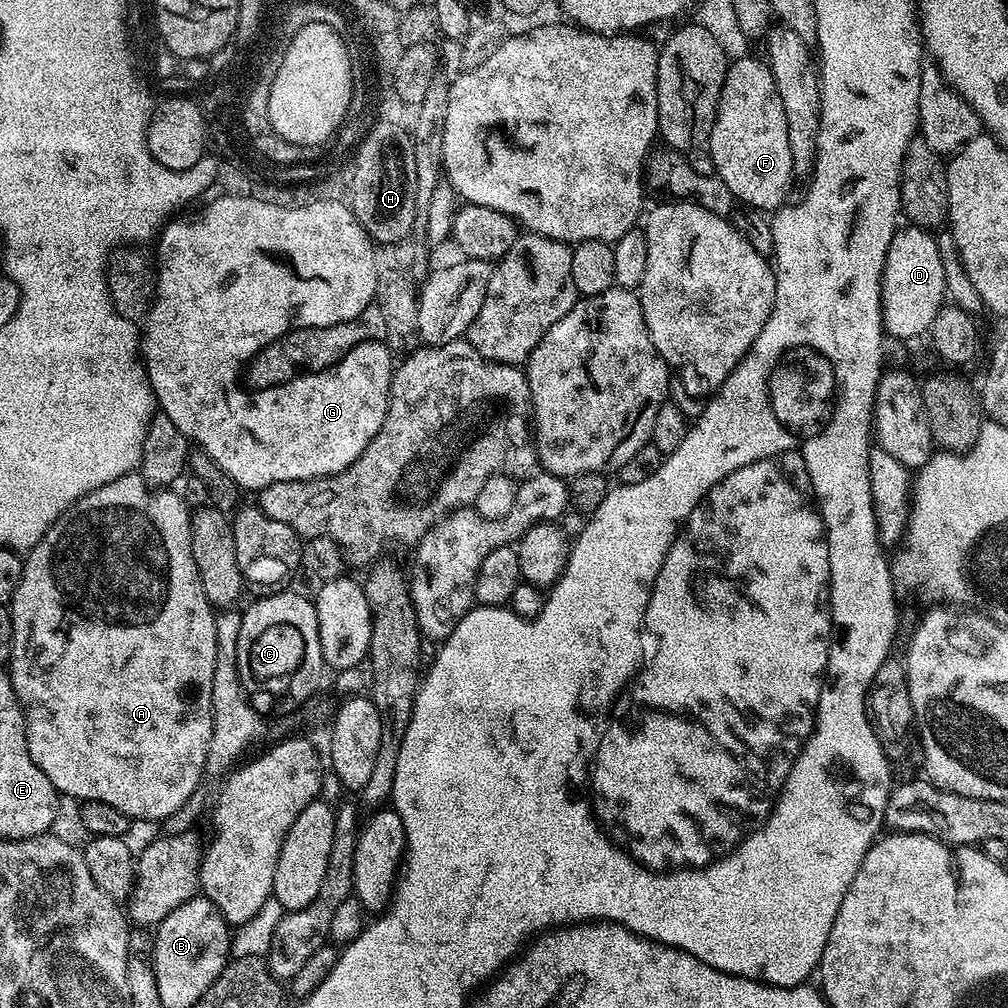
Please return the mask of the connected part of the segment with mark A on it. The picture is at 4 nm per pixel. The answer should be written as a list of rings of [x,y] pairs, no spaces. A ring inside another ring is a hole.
[[[139,471],[128,472],[71,504],[50,525],[46,534],[23,557],[22,582],[10,605],[12,613],[12,685],[24,710],[24,729],[28,739],[30,758],[50,778],[61,797],[73,796],[76,802],[93,800],[106,802],[133,821],[163,822],[201,787],[205,779],[208,747],[212,730],[211,687],[214,686],[217,613],[202,590],[202,578],[194,562],[190,546],[192,518],[190,508],[172,490],[153,490]]]

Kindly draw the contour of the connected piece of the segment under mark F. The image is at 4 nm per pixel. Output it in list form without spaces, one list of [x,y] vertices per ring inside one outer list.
[[[744,56],[729,63],[716,107],[716,121],[706,147],[714,158],[716,175],[730,186],[732,195],[741,205],[775,210],[789,199],[788,187],[794,181],[794,173],[786,112],[782,110],[782,98],[772,70],[763,59]]]

